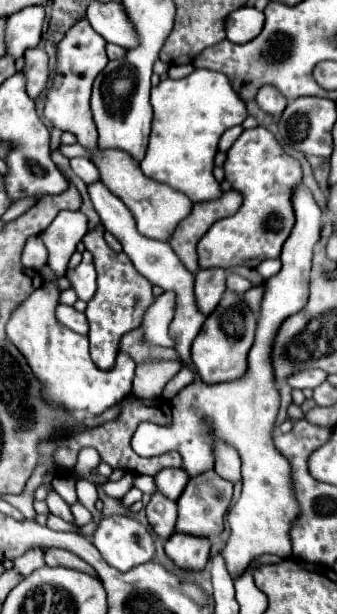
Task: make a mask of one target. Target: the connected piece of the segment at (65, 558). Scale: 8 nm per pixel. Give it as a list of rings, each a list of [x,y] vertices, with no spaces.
[[[48,548],[44,550],[44,560],[48,566],[66,566],[66,568],[74,568],[74,570],[82,570],[88,572],[92,576],[96,576],[96,572],[92,570],[90,564],[86,564],[80,556],[68,552],[68,550],[60,550],[60,548]]]

